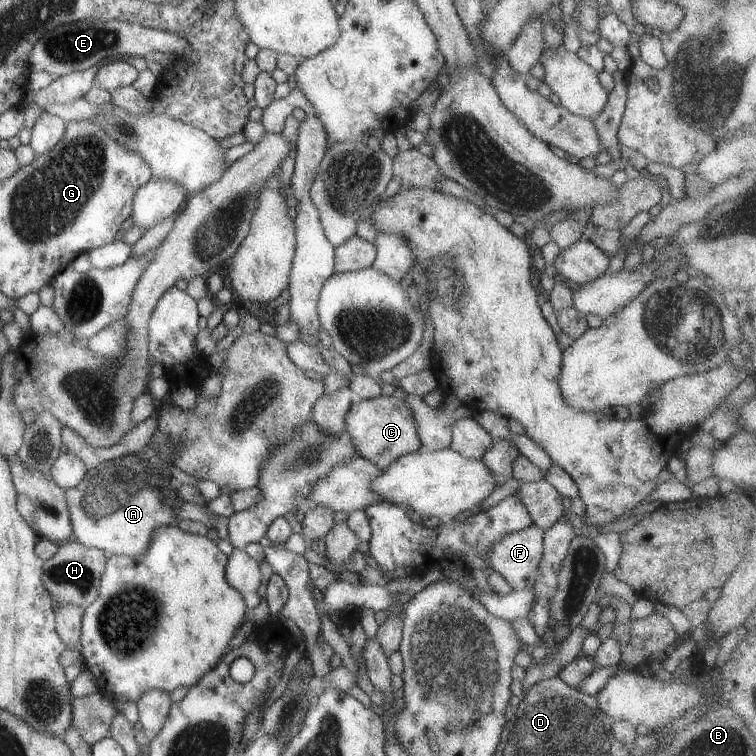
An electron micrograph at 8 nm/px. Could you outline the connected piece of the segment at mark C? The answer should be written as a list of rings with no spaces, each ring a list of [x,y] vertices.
[[[380,395],[362,399],[358,404],[352,403],[345,415],[345,433],[355,445],[357,454],[373,462],[379,469],[388,468],[399,456],[416,452],[421,448],[411,406],[393,395]]]

